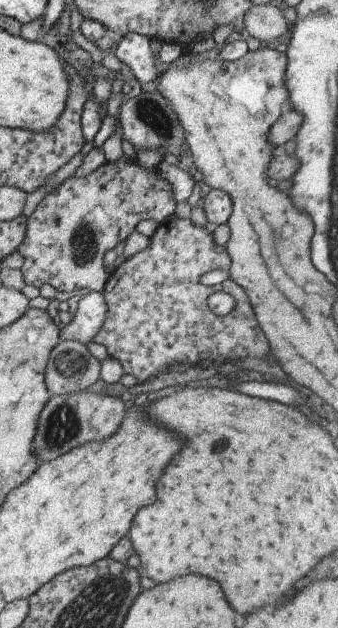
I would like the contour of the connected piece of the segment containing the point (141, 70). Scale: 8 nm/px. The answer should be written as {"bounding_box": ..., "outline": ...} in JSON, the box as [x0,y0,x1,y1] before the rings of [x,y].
{"bounding_box":[111,33,164,86],"outline":[[[130,33],[115,37],[115,43],[111,53],[117,60],[133,71],[141,85],[152,86],[164,66],[159,64],[157,57],[151,55],[148,39],[143,35]]]}

